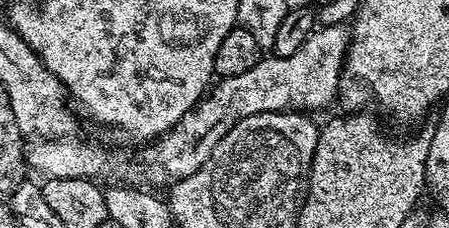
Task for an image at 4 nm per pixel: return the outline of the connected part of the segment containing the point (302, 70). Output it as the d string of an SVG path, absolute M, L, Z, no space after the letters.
M344 24L322 25L313 30L310 37L303 43L303 47L299 47L299 51L295 51L295 55L287 55L286 57L265 55L262 56L259 63L255 63L255 67L251 67L251 71L243 71L243 75L220 78L208 90L207 95L193 106L191 111L183 114L179 119L179 123L172 125L166 133L162 133L160 137L148 144L141 156L133 153L130 157L112 157L107 150L99 145L87 145L83 141L73 141L71 137L37 139L27 149L28 168L32 172L34 169L35 172L42 173L40 176L45 179L50 177L58 177L59 179L79 179L80 177L101 179L104 173L114 173L117 176L114 178L130 183L135 187L145 183L141 181L147 181L155 185L167 181L169 181L168 183L176 183L183 180L184 177L195 175L195 171L199 171L199 167L203 167L203 163L207 163L215 143L219 143L221 136L236 121L241 121L244 117L250 117L256 113L313 111L309 109L321 109L324 105L329 105L332 101L335 101L341 88L341 71L345 67L345 53L349 50L350 40L350 30Z

